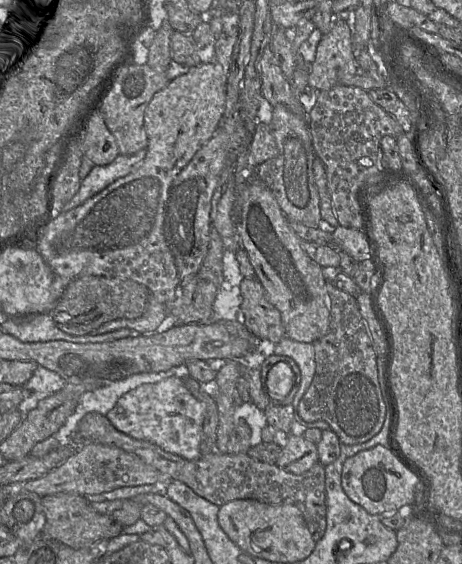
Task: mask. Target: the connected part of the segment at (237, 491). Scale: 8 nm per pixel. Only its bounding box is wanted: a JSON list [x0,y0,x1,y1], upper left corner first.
[77,412,326,542]

